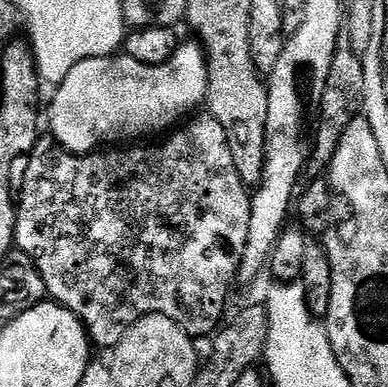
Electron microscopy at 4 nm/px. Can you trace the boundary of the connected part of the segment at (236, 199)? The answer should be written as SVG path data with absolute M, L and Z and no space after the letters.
M212 117L204 118L189 121L194 123L186 122L168 136L170 139L166 143L157 143L154 147L129 145L124 149L98 149L88 155L73 155L56 139L41 137L27 156L27 162L24 164L25 180L22 183L20 180L19 183L16 250L32 257L45 282L48 298L78 315L90 340L96 346L98 343L106 349L117 347L126 333L148 315L162 315L174 319L188 335L194 337L209 334L212 336L222 326L221 318L225 315L225 302L229 299L233 279L235 283L238 278L243 261L243 249L247 245L247 233L251 229L253 200L250 188L242 181L239 169L235 167L235 157L231 157L231 145L223 125L219 125L219 121L215 121Z

